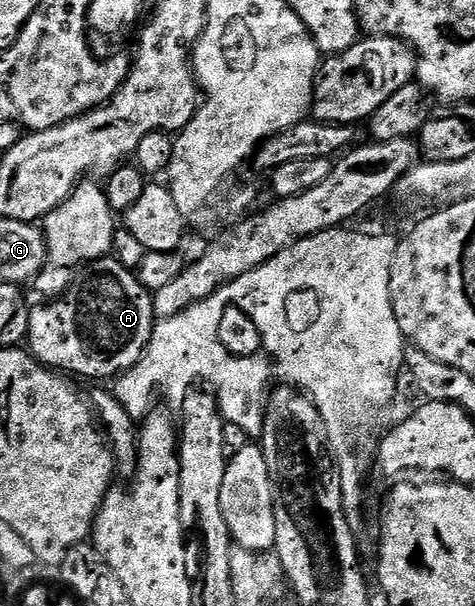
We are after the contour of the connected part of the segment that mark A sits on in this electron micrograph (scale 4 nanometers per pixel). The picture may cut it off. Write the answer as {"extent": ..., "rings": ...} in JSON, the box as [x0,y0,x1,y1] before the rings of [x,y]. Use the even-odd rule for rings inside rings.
{"extent":[28,258,153,382],"rings":[[[115,258],[94,260],[74,279],[63,298],[53,298],[41,303],[45,304],[34,303],[29,309],[28,351],[42,364],[74,377],[90,376],[97,380],[93,382],[105,382],[101,380],[108,376],[120,376],[128,368],[133,368],[135,362],[139,362],[153,336],[153,297],[141,285],[138,273],[134,269],[124,268]]]}

